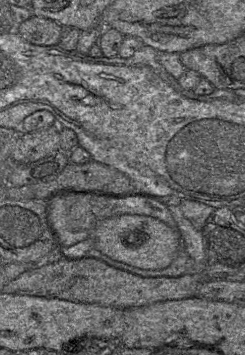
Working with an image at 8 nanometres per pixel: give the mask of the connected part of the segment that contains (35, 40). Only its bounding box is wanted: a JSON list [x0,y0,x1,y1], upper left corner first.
[16,16,62,46]

